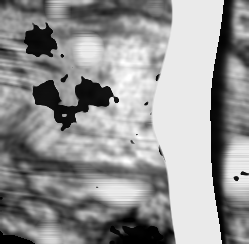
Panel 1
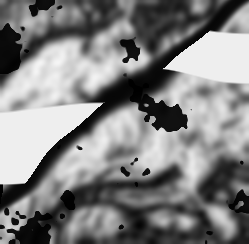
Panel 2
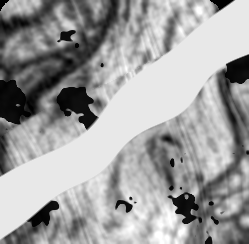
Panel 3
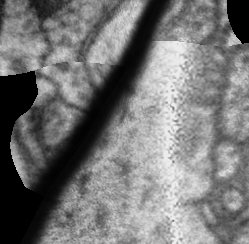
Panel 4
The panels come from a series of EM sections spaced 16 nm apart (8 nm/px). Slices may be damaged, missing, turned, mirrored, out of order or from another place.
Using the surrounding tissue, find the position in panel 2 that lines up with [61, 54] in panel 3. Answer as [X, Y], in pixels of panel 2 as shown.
[93, 200]

